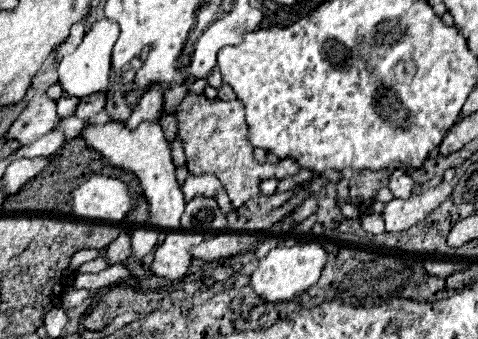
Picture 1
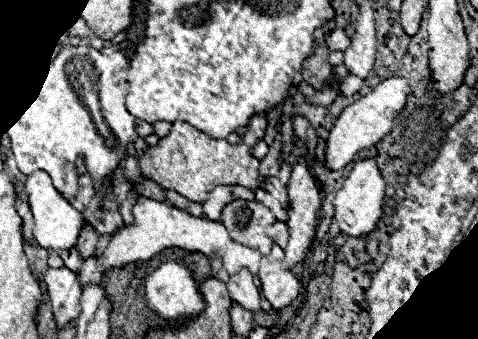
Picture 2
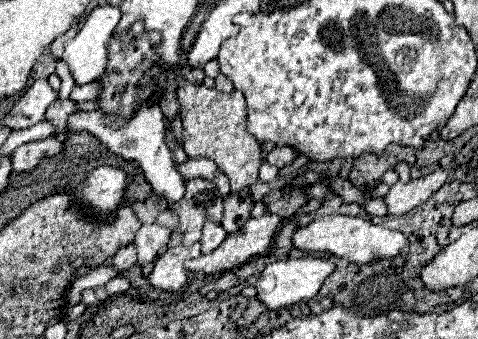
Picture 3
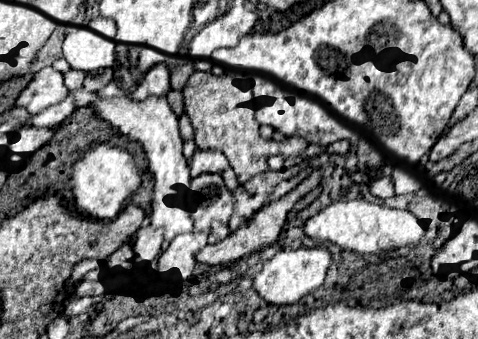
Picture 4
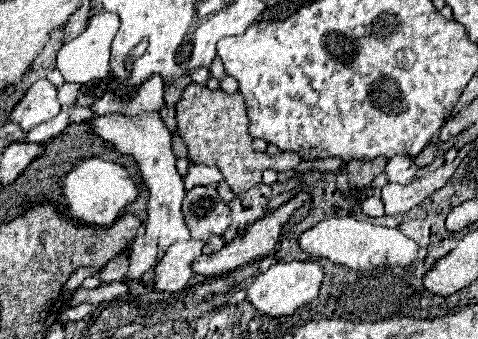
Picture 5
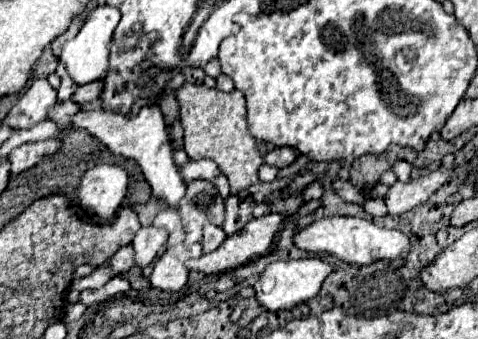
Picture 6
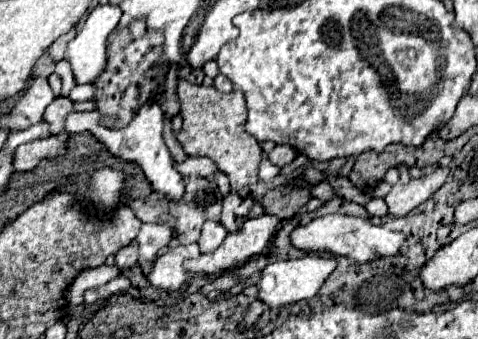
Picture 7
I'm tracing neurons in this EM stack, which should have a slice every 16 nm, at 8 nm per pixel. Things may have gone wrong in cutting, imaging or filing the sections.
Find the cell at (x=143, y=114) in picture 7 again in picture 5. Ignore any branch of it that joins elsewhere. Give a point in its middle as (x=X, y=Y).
(x=146, y=138)

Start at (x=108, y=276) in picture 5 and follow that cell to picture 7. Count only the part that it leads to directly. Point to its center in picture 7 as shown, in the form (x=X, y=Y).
(x=128, y=256)

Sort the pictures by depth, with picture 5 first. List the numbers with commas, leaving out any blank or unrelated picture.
5, 4, 1, 2, 6, 3, 7

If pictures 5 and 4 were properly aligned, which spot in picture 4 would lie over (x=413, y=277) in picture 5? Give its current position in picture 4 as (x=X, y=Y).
(x=421, y=260)

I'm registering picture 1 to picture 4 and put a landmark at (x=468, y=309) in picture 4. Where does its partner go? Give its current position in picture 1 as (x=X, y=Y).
(x=460, y=310)

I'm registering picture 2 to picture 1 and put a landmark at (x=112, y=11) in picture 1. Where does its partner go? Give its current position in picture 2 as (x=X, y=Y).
(x=28, y=168)

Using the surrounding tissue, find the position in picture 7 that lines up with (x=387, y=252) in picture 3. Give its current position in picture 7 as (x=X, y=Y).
(x=387, y=252)

